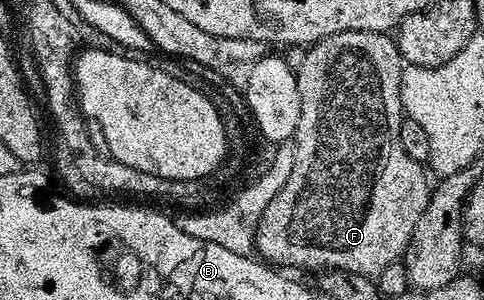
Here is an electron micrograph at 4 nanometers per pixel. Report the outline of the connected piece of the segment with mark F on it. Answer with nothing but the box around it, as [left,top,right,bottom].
[256,30,431,276]

